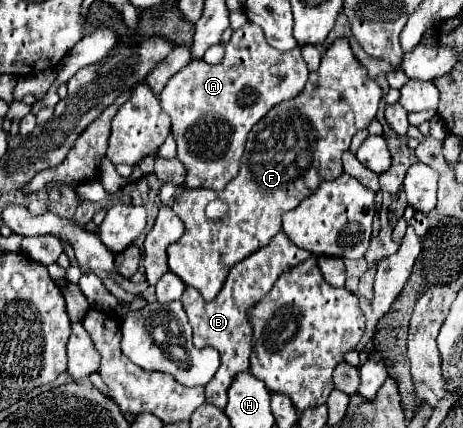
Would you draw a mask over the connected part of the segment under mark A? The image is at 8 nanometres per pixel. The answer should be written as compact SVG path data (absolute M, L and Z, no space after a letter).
M244 24L224 44L224 58L212 66L192 60L174 74L160 94L160 106L172 118L172 132L178 144L178 160L188 170L184 186L222 190L238 176L246 136L266 112L284 100L298 96L308 80L308 66L300 48L280 52L266 44L262 28Z

